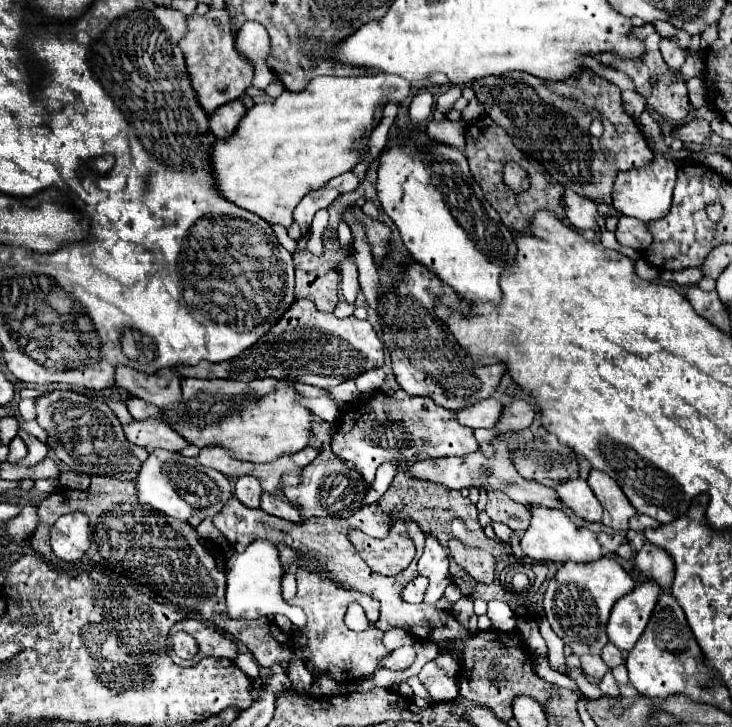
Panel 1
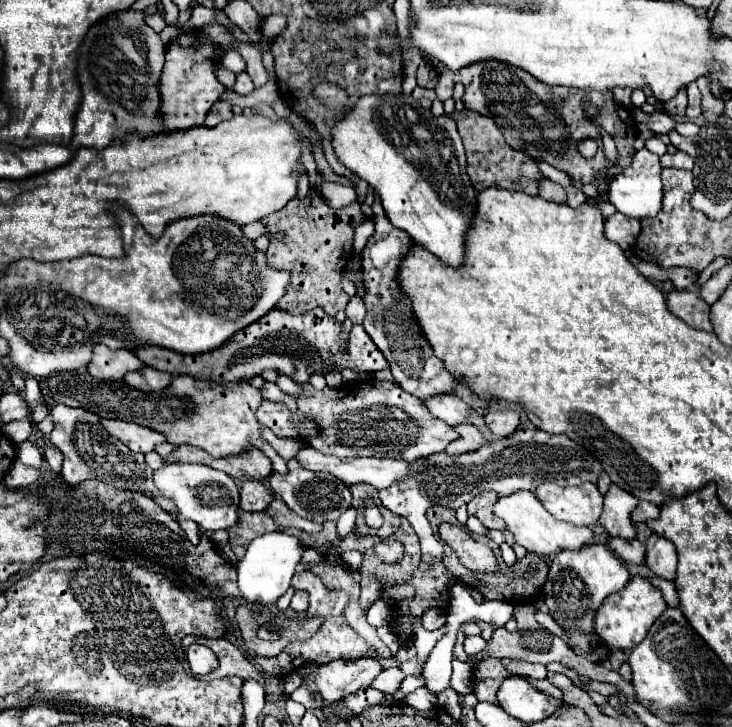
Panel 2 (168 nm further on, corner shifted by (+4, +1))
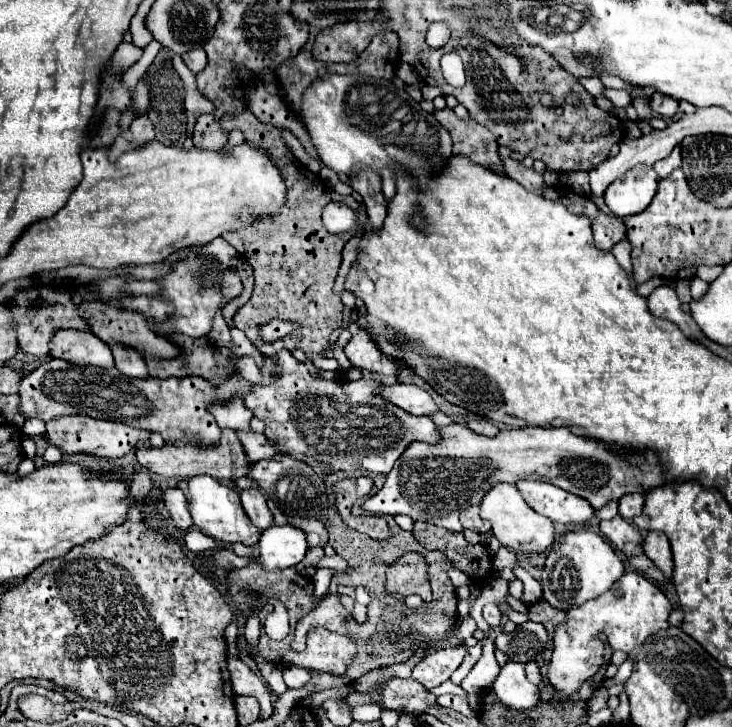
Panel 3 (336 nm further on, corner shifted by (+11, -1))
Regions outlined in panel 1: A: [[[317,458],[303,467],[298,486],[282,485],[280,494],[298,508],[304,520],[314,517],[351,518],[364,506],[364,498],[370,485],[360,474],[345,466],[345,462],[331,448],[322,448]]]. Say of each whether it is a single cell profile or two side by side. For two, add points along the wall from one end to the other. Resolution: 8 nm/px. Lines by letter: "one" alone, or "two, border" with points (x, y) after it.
A: one

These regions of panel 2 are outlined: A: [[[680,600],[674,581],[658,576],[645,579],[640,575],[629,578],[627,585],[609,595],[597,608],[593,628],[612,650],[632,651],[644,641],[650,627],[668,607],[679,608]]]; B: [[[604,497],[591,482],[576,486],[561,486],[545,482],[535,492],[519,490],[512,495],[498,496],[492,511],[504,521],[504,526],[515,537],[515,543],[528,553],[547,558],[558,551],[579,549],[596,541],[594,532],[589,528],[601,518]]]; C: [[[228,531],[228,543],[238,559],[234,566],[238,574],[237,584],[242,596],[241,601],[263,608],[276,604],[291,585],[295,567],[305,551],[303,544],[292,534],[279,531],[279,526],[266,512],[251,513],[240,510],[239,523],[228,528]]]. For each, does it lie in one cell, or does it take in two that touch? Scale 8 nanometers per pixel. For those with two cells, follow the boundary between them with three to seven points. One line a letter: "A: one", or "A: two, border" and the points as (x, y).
A: two, border (650, 579), (649, 581), (660, 591), (668, 606)
B: two, border (534, 492), (536, 498), (555, 517), (575, 525), (588, 527)
C: two, border (278, 531), (267, 531), (258, 535), (248, 545), (243, 557), (238, 560)

